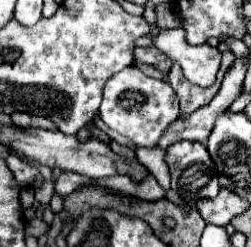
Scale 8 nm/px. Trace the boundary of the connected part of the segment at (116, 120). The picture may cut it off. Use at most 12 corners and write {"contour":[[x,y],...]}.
{"contour":[[134,65],[104,87],[100,119],[156,147],[178,95]]}

